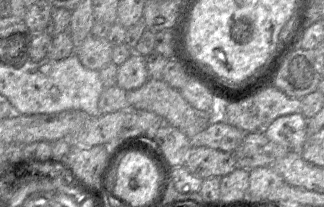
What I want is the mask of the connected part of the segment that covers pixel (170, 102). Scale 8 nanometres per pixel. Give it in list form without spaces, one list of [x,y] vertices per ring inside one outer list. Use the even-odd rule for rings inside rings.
[[[149,78],[141,87],[127,91],[127,99],[131,108],[158,114],[188,138],[206,129],[215,117],[213,112],[201,112],[192,107],[179,89],[162,79]]]

